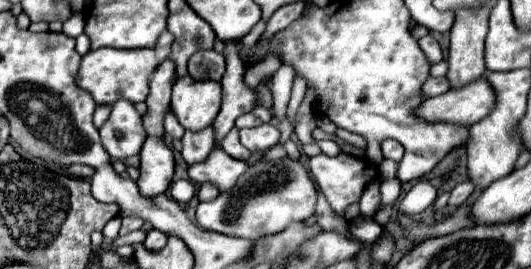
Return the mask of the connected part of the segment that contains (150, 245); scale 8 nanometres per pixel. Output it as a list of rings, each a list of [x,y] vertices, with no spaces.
[[[155,228],[147,232],[147,240],[143,242],[143,246],[145,246],[147,250],[151,250],[151,252],[159,252],[159,250],[163,250],[165,244],[167,244],[167,234],[163,234],[163,232],[155,230]]]

